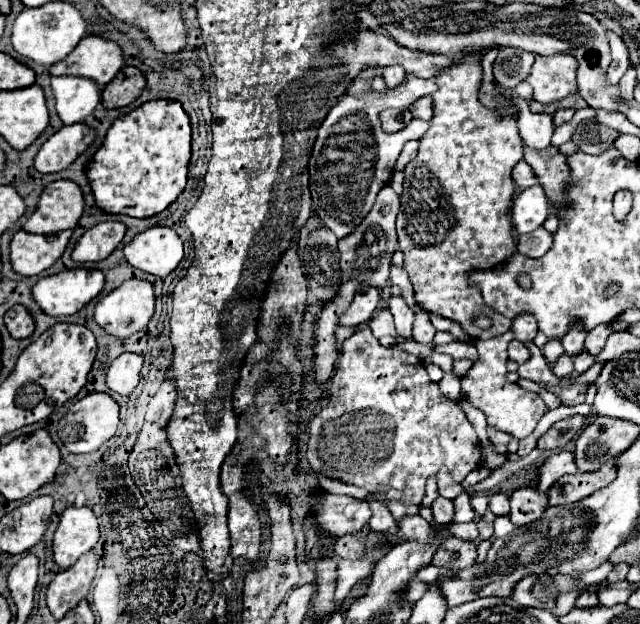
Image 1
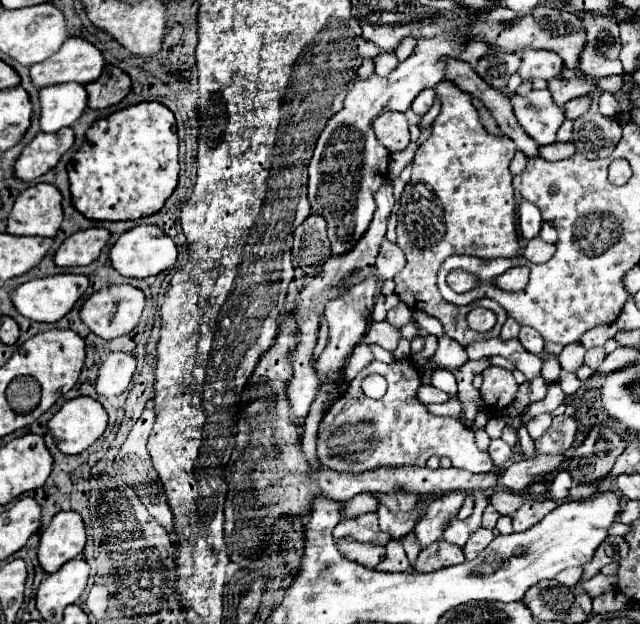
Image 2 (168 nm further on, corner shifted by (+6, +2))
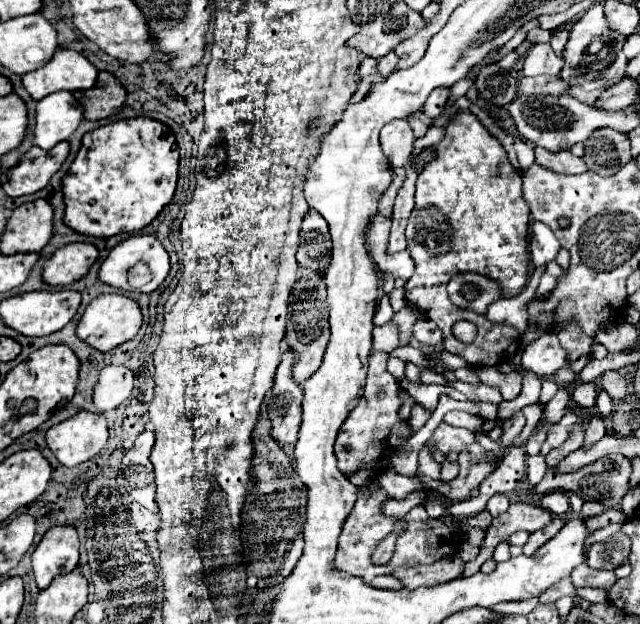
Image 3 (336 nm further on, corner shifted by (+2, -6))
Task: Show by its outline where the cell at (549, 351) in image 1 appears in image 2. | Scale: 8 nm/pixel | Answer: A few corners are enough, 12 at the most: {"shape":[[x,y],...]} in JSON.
{"shape":[[544,352],[542,378],[556,382],[560,378],[560,364],[556,354]]}

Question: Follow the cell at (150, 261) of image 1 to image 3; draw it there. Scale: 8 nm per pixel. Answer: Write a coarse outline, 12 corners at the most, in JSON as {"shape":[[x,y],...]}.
{"shape":[[130,236],[102,262],[98,278],[130,290],[126,272],[144,260],[154,274],[142,292],[156,290],[170,256],[154,236]]}

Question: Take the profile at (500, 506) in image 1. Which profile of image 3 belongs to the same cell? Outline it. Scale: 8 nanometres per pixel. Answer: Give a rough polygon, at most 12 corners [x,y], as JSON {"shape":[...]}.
{"shape":[[510,504],[492,520],[482,550],[461,576],[479,572],[494,548],[518,530],[536,532],[552,514],[542,506]]}

